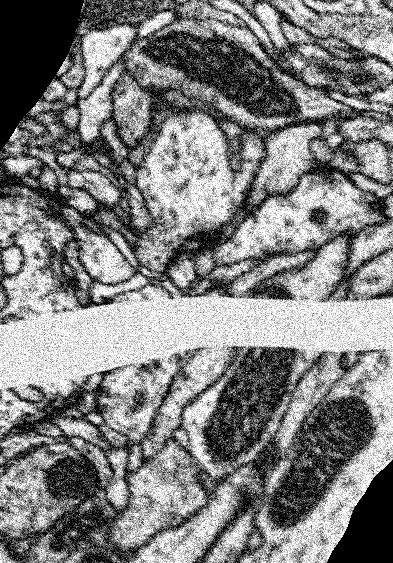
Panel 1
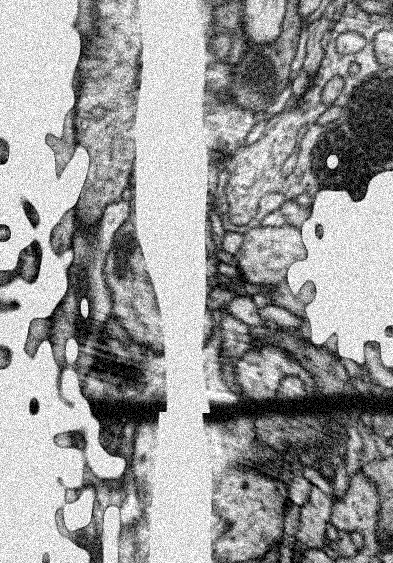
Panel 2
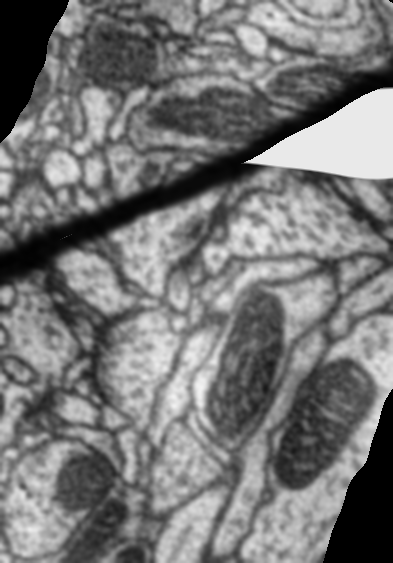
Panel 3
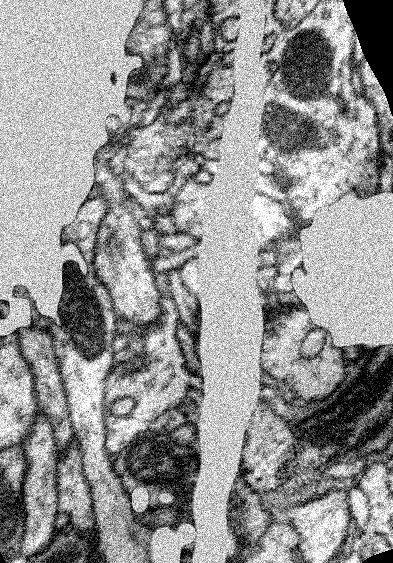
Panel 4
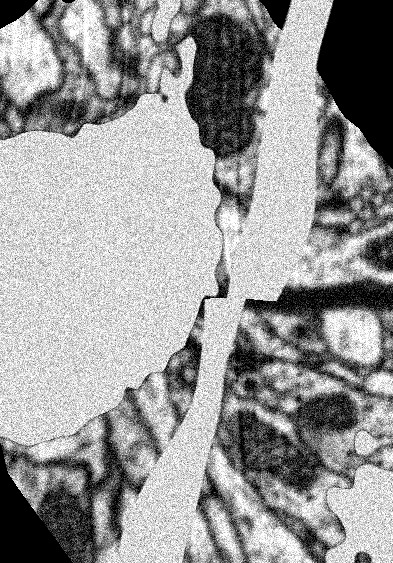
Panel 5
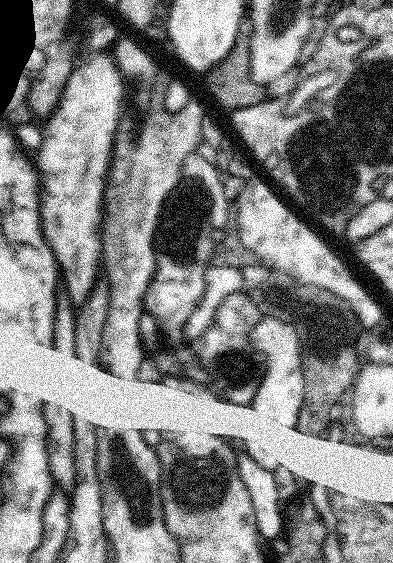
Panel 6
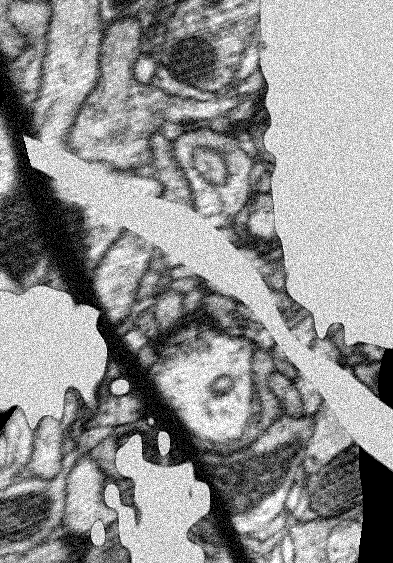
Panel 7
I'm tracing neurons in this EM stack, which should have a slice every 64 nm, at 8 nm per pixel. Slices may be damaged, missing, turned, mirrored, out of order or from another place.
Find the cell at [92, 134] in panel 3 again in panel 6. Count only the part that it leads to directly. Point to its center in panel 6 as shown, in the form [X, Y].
[383, 404]

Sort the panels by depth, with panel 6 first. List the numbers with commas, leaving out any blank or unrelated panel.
6, 5, 2, 4, 7, 1, 3

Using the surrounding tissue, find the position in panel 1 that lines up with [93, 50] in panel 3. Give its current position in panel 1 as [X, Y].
[100, 0]

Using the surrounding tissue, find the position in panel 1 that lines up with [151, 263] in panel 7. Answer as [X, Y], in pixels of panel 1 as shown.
[186, 357]

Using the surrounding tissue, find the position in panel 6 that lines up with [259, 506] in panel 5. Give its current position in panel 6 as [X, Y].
[95, 516]

